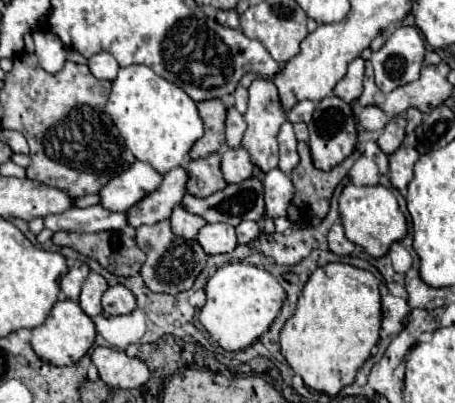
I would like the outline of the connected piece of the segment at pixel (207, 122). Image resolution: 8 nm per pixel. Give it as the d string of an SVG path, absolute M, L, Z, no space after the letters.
M208 99L198 103L200 117L204 121L204 135L192 145L190 157L200 159L208 157L214 151L220 151L224 141L224 119L226 119L226 107L220 99Z

